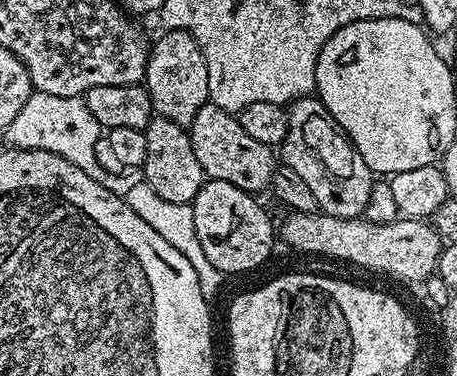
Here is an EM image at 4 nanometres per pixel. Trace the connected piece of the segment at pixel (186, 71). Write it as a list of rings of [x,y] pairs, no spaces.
[[[163,30],[160,35],[156,42],[154,39],[147,56],[145,85],[151,109],[158,117],[190,128],[197,112],[209,102],[209,72],[203,49],[184,30]]]

